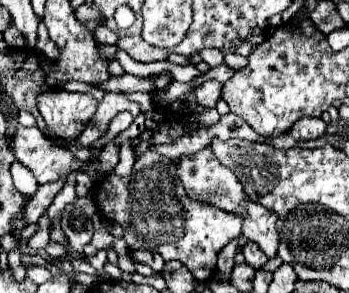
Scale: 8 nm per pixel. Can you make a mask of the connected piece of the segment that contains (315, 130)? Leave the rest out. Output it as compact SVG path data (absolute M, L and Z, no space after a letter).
M303 117L303 121L297 121L291 127L291 135L297 141L309 141L309 139L319 139L325 133L327 125L323 119L315 119L315 117Z

